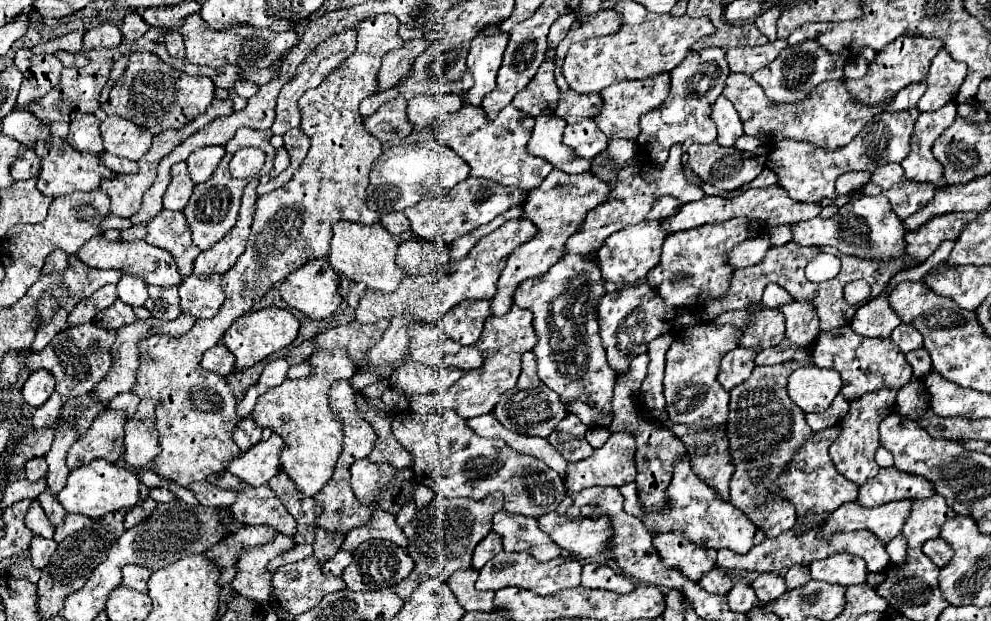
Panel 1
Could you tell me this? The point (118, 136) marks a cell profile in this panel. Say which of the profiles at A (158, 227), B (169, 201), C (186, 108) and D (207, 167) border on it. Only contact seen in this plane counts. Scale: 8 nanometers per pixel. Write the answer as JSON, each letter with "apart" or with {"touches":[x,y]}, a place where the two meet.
{"A":"apart","B":"apart","C":{"touches":[132,122]},"D":"apart"}

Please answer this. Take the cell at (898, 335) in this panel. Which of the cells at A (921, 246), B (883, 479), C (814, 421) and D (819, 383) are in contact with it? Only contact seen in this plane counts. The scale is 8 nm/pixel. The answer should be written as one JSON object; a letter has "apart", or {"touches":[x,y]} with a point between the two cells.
{"A":"apart","B":"apart","C":"apart","D":"apart"}

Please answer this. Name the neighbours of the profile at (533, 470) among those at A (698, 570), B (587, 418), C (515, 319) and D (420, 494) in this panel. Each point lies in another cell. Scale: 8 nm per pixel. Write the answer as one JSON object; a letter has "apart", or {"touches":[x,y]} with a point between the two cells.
{"A":"apart","B":"apart","C":{"touches":[439,410]},"D":{"touches":[428,487]}}

